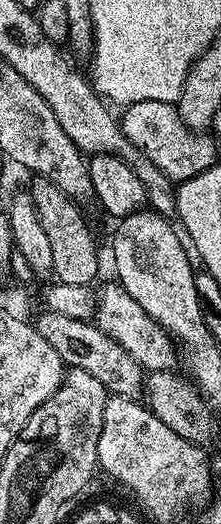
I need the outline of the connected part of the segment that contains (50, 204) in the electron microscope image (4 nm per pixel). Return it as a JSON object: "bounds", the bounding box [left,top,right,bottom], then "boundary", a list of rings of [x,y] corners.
{"bounds":[27,178,97,287],"boundary":[[[37,178],[27,192],[39,212],[39,224],[43,224],[51,243],[51,264],[56,281],[92,287],[97,278],[97,246],[81,216],[82,207],[68,198],[49,178]]]}

